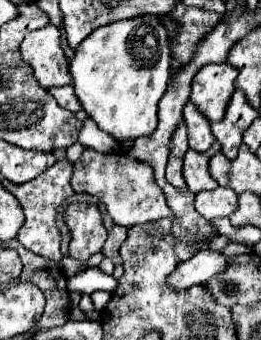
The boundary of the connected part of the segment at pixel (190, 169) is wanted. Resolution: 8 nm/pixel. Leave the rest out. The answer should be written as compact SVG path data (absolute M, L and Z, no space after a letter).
M215 141L211 145L211 149L207 149L205 153L197 153L193 149L189 149L185 153L185 165L183 165L183 177L187 187L193 193L205 191L205 189L217 189L217 181L209 175L209 157L215 155L221 149L221 145Z

